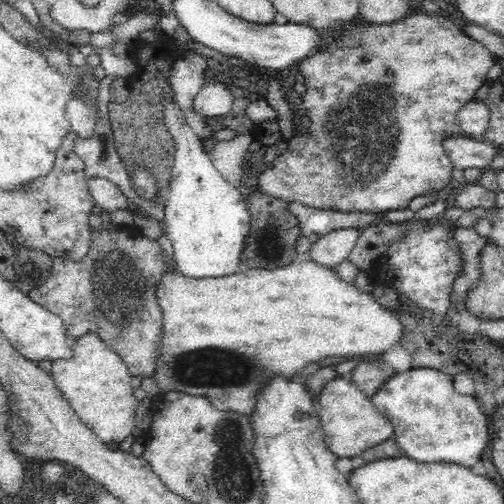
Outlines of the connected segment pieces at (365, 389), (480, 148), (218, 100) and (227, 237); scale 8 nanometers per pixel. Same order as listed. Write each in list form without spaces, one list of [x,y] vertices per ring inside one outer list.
[[[362,358],[350,373],[354,383],[366,396],[371,397],[390,376],[397,370],[377,358]]]
[[[463,135],[459,138],[445,139],[443,148],[452,161],[452,168],[463,170],[466,168],[485,169],[497,155],[495,146],[483,144]]]
[[[210,80],[194,98],[193,108],[206,118],[224,116],[233,108],[233,97],[224,82]]]
[[[161,99],[165,107],[164,125],[169,130],[174,143],[176,153],[171,168],[171,179],[169,180],[168,194],[165,195],[165,216],[163,229],[173,244],[174,262],[177,264],[177,272],[194,278],[220,278],[234,274],[241,269],[240,257],[244,241],[250,230],[250,212],[240,191],[232,186],[220,172],[216,170],[208,154],[204,152],[202,140],[194,135],[187,122],[184,121],[182,111],[178,104],[172,99]]]

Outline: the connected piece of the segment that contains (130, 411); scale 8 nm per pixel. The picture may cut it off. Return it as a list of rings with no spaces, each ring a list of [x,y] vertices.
[[[90,333],[78,337],[71,346],[73,353],[70,359],[58,359],[51,362],[51,377],[57,389],[64,395],[70,407],[84,423],[103,443],[121,443],[126,436],[132,434],[137,421],[139,400],[132,393],[132,375],[129,373],[123,360],[115,354],[106,343],[96,334]]]

